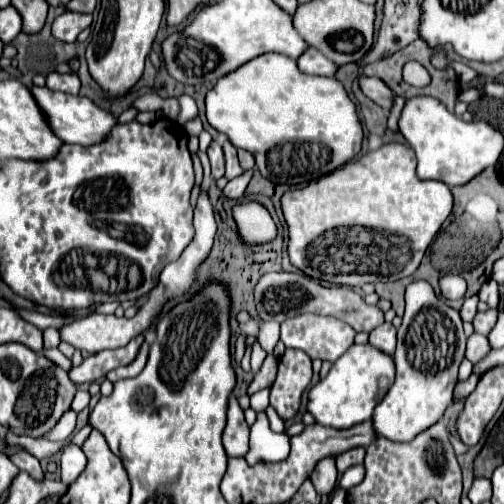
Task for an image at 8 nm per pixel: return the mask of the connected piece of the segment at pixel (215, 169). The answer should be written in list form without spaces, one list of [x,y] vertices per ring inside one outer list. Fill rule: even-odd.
[[[212,141],[208,147],[208,157],[210,157],[210,165],[212,165],[212,177],[220,179],[224,175],[224,155],[222,155],[222,147],[218,141]]]

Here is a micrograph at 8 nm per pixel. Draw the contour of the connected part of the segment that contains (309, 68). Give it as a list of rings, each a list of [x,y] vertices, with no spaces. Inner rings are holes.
[[[310,47],[298,61],[298,67],[308,73],[308,75],[324,75],[324,77],[334,77],[338,71],[338,65],[328,59],[324,53],[320,53],[318,49]]]

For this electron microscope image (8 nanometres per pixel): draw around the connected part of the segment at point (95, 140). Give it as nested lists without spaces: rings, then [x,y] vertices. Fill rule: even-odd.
[[[32,87],[32,95],[36,97],[36,103],[42,107],[44,115],[48,117],[50,127],[56,131],[56,135],[64,143],[78,143],[78,145],[84,145],[84,147],[98,145],[118,125],[118,119],[110,109],[104,109],[104,107],[96,105],[88,97],[64,95],[64,93],[58,93],[58,91],[50,91],[48,87]]]

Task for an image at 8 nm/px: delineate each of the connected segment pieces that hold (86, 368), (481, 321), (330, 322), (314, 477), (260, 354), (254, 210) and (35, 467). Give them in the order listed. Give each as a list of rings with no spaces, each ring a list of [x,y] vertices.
[[[136,335],[128,345],[120,347],[120,349],[106,349],[106,351],[86,357],[80,367],[70,369],[70,379],[74,383],[94,383],[94,381],[106,377],[108,371],[112,371],[120,365],[132,363],[142,341],[144,341],[144,335]]]
[[[490,309],[490,311],[480,311],[474,319],[474,327],[476,327],[476,333],[482,333],[482,335],[488,335],[492,331],[492,327],[496,325],[498,321],[498,311],[496,309]]]
[[[298,315],[280,325],[280,341],[286,347],[304,351],[310,359],[334,363],[352,343],[354,329],[332,317]]]
[[[334,455],[320,459],[320,463],[316,463],[316,467],[310,475],[310,481],[314,483],[314,487],[320,495],[328,495],[334,489],[336,479],[338,479],[338,469],[336,469],[336,457]]]
[[[254,343],[252,345],[252,373],[258,373],[260,371],[264,359],[266,359],[266,351],[258,343]]]
[[[244,201],[232,207],[232,215],[238,227],[238,237],[244,245],[270,243],[278,235],[278,227],[268,209],[258,201]]]
[[[26,449],[16,451],[14,455],[10,455],[10,459],[12,459],[12,463],[14,463],[18,469],[28,471],[34,479],[42,479],[42,477],[44,477],[44,471],[42,471],[42,467],[40,467],[40,461],[38,461],[34,455],[30,455]]]

